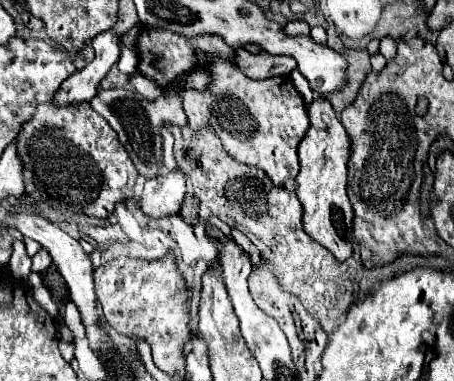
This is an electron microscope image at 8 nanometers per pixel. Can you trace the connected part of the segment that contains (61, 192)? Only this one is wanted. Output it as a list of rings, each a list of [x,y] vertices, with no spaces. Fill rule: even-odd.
[[[52,101],[38,107],[34,117],[22,125],[22,131],[16,137],[18,155],[24,163],[24,179],[26,179],[26,195],[44,201],[48,199],[54,209],[76,213],[82,211],[92,217],[108,217],[114,211],[114,205],[122,199],[130,199],[134,195],[134,185],[138,171],[128,157],[124,145],[118,141],[116,131],[88,105],[76,103],[70,107],[56,107]]]

